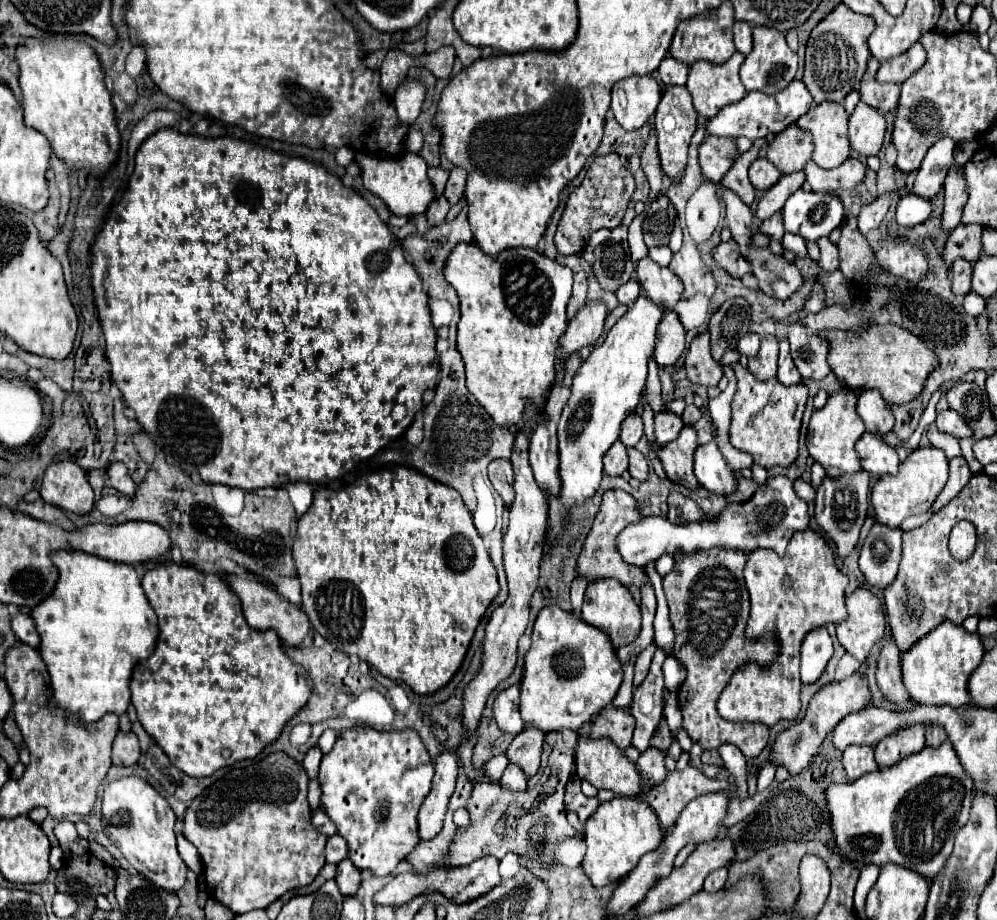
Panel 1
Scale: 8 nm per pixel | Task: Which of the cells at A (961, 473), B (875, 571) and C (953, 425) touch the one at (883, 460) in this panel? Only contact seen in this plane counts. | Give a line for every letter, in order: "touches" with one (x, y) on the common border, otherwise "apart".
A: apart
B: apart
C: apart

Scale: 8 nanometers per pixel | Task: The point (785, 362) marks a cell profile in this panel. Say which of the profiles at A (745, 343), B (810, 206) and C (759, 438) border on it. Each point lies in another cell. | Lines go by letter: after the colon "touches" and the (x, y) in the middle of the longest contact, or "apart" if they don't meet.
A: apart
B: apart
C: touches (786, 385)

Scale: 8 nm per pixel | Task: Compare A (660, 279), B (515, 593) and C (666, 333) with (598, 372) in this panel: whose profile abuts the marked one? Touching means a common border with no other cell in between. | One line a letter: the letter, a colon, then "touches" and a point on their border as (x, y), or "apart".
A: touches (657, 302)
B: touches (547, 520)
C: touches (655, 333)

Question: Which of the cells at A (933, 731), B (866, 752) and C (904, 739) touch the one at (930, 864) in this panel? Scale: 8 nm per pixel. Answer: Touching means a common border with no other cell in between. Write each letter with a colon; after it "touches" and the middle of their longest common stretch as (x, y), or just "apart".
A: touches (938, 744)
B: touches (862, 775)
C: touches (901, 759)

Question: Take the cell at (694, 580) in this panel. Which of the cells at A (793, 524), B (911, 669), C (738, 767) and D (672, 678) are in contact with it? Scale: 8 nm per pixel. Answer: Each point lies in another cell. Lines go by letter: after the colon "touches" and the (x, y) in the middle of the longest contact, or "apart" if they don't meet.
A: touches (710, 548)
B: apart
C: touches (736, 747)
D: touches (685, 670)

